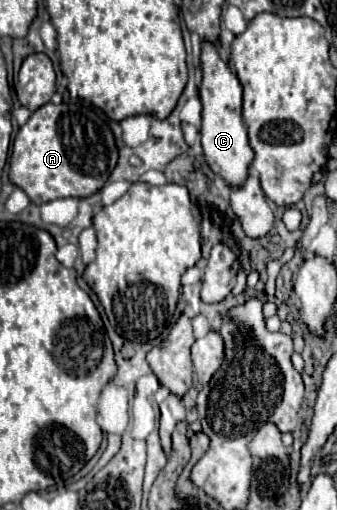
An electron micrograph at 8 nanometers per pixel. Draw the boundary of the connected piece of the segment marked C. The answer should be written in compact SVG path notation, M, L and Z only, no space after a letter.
M209 42L201 46L201 64L203 64L203 82L199 86L203 102L203 124L201 124L201 144L209 168L219 174L227 186L243 184L249 176L249 166L253 162L253 150L247 140L247 128L241 118L241 84L229 66L219 58L217 48Z

